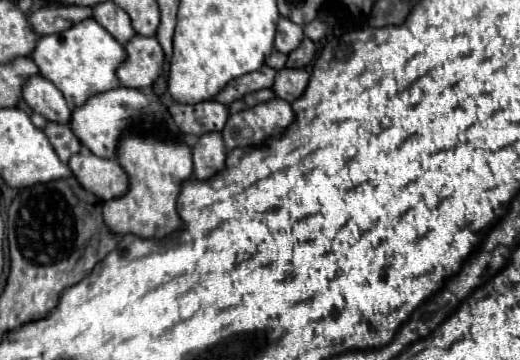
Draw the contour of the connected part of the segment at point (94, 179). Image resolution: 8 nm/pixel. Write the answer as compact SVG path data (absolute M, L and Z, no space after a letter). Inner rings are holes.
M83 149L69 159L69 167L77 181L103 201L121 197L127 191L127 175L115 157L97 157Z

